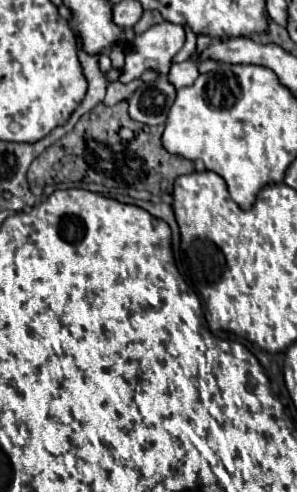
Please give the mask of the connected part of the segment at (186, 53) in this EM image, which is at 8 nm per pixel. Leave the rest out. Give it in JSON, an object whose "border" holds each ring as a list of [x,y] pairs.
{"border":[[[184,26],[186,31],[186,41],[182,50],[180,50],[173,58],[173,63],[180,63],[191,58],[196,50],[196,34],[188,27]]]}

